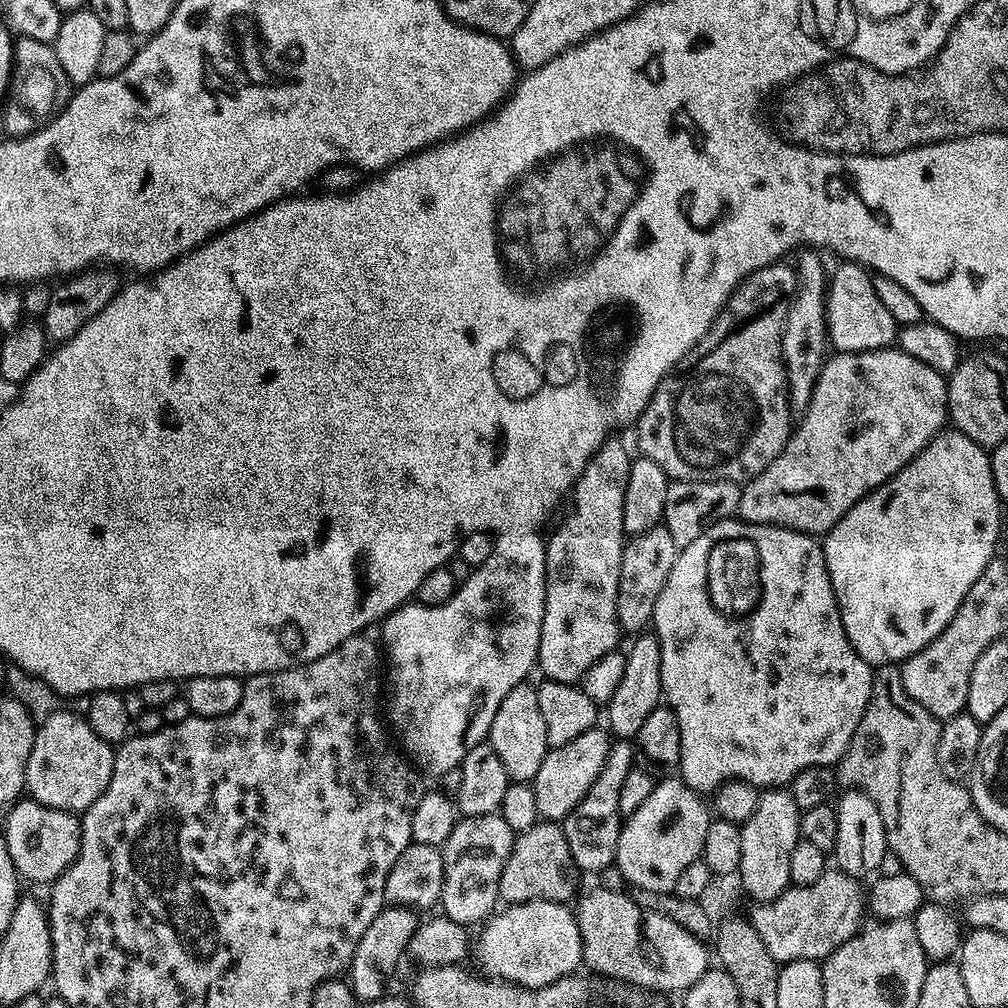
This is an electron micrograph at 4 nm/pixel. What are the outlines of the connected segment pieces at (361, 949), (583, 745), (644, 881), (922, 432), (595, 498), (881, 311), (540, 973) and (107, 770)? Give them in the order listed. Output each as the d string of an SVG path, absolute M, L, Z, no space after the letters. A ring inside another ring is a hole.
M385 906L378 918L370 924L366 934L362 934L350 965L350 973L352 972L350 983L357 1001L378 1000L385 995L384 987L387 986L388 979L395 974L400 959L405 959L410 938L414 938L416 933L418 927L416 916L417 913L410 908Z
M597 726L574 738L574 742L549 750L534 781L541 821L563 821L565 816L569 816L579 806L582 798L586 798L590 786L594 786L608 757L609 747L609 733L603 727Z
M679 778L665 788L653 787L650 798L623 821L616 847L615 867L642 892L668 894L673 891L682 870L701 859L710 817L700 805L701 797L691 792Z
M924 365L920 374L922 378L918 382L914 380L914 388L898 388L898 392L890 394L890 402L870 404L852 400L848 406L830 406L826 400L812 397L800 429L797 427L791 433L780 457L741 491L739 519L760 524L756 526L779 526L809 534L826 534L831 530L859 500L898 475L945 427L949 419L945 377L932 368L924 370ZM848 432L860 432L866 438L872 436L874 442L856 442L862 444L860 448L854 446L858 450L856 454L866 458L858 460L856 470L848 474L852 478L836 486L830 460L832 456L850 456L848 452L840 452L852 450L844 446L854 444L852 440L844 440Z
M615 438L605 440L576 480L568 521L547 537L544 617L536 663L549 681L575 685L604 656L617 651L622 629L616 618L616 599L626 543L624 499L631 465L630 455Z
M841 263L836 273L831 273L826 287L827 339L837 353L875 352L878 348L895 345L898 340L898 321L887 306L880 301L875 287L864 280L852 280L862 272L861 265Z
M535 900L514 904L497 911L479 929L480 941L474 944L475 967L485 977L504 980L519 988L541 988L566 978L581 967L584 951L576 913L567 903Z
M57 710L36 729L34 746L30 750L30 762L26 762L24 787L27 795L38 801L41 808L57 808L63 812L82 814L106 790L115 761L113 745L98 738L98 734L94 734L94 730L83 715L75 716L72 712Z

